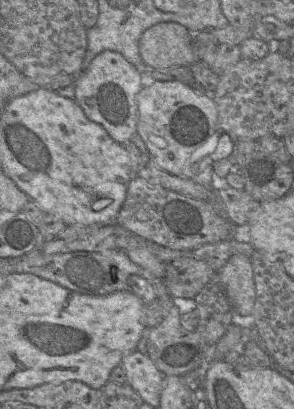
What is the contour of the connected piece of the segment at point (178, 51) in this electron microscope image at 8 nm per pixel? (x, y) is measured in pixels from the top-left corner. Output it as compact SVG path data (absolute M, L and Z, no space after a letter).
M160 22L145 30L139 39L142 61L151 68L191 66L197 60L195 36L176 22Z

